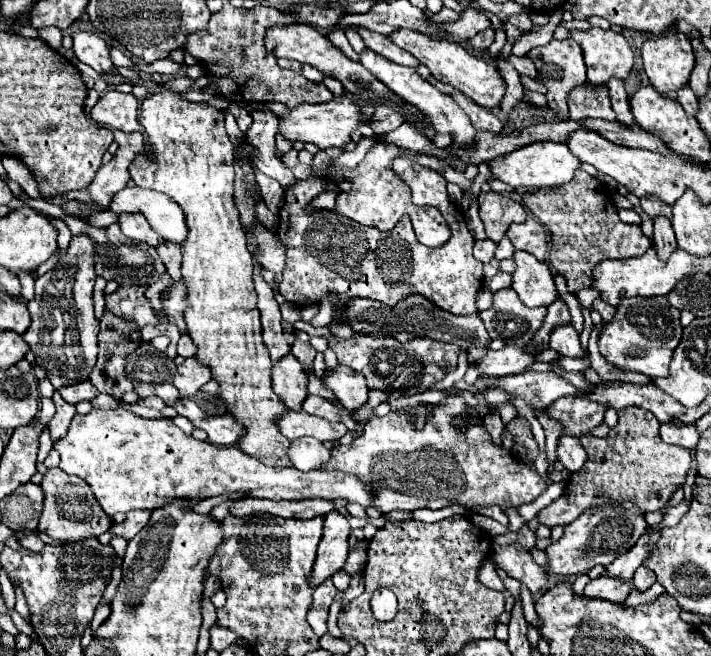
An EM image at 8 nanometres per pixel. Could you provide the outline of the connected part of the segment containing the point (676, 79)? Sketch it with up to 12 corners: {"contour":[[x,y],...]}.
{"contour":[[681,32],[645,40],[645,72],[659,94],[683,88],[695,66]]}

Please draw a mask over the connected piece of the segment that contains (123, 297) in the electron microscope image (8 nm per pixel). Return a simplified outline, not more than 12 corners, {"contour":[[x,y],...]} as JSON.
{"contour":[[121,286],[105,306],[139,328],[159,324],[145,286]]}

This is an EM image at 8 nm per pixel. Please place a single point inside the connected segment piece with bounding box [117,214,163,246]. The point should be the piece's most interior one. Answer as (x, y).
(134, 226)

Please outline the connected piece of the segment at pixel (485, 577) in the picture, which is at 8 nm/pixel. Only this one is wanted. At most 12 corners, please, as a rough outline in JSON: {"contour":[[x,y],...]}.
{"contour":[[487,558],[479,572],[485,586],[503,592],[503,580]]}

